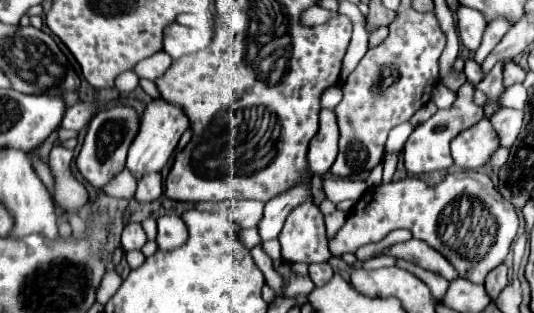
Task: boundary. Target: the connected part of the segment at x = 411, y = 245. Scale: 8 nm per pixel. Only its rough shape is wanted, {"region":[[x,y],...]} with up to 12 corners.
{"region":[[410,239],[382,255],[412,261],[448,281],[456,269],[436,249]]}

